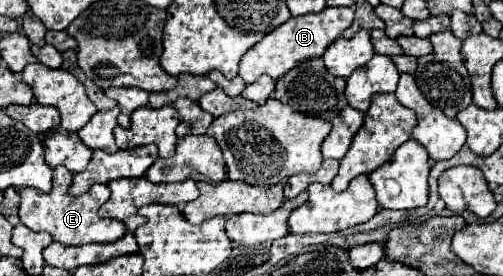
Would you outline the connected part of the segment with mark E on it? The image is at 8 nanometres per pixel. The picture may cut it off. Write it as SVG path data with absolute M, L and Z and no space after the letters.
M59 165L53 169L53 187L49 193L39 189L21 189L21 201L19 201L19 219L25 227L31 231L47 231L53 241L63 245L85 245L85 243L111 243L115 239L121 239L127 229L121 221L115 219L101 219L97 215L97 209L109 199L109 187L107 185L93 185L87 193L79 197L71 197L67 193L67 187L71 185L71 171L67 167Z

